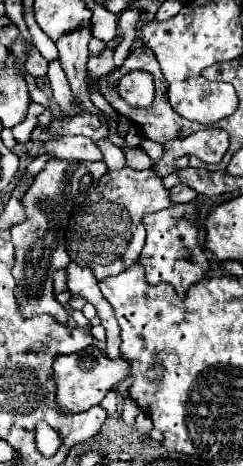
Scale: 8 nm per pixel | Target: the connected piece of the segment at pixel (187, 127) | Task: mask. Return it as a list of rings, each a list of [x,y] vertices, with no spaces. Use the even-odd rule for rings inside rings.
[[[140,50],[140,62],[136,62],[136,60],[124,62],[122,68],[114,70],[108,78],[102,78],[102,80],[98,82],[98,90],[104,94],[104,98],[112,104],[112,108],[114,108],[118,114],[126,116],[132,124],[138,126],[138,130],[140,130],[140,134],[142,134],[144,138],[154,140],[154,142],[158,142],[158,144],[164,144],[164,142],[168,142],[168,140],[172,140],[172,138],[184,138],[184,136],[188,136],[188,134],[192,134],[192,132],[196,132],[196,130],[206,128],[206,126],[202,126],[202,124],[188,122],[188,120],[180,118],[180,116],[172,110],[172,106],[170,106],[170,102],[168,102],[168,94],[166,94],[166,92],[168,92],[168,86],[166,86],[164,74],[162,74],[162,70],[160,70],[160,66],[158,66],[156,56],[152,54],[152,50],[146,50],[146,54],[142,54],[142,50]],[[134,70],[144,70],[144,72],[152,74],[152,78],[154,78],[156,96],[154,96],[154,102],[152,102],[148,108],[134,108],[134,106],[130,106],[126,100],[122,100],[122,98],[118,96],[118,92],[116,92],[116,84],[120,82],[120,78],[122,78],[124,74],[128,74],[128,72],[134,72]]]

